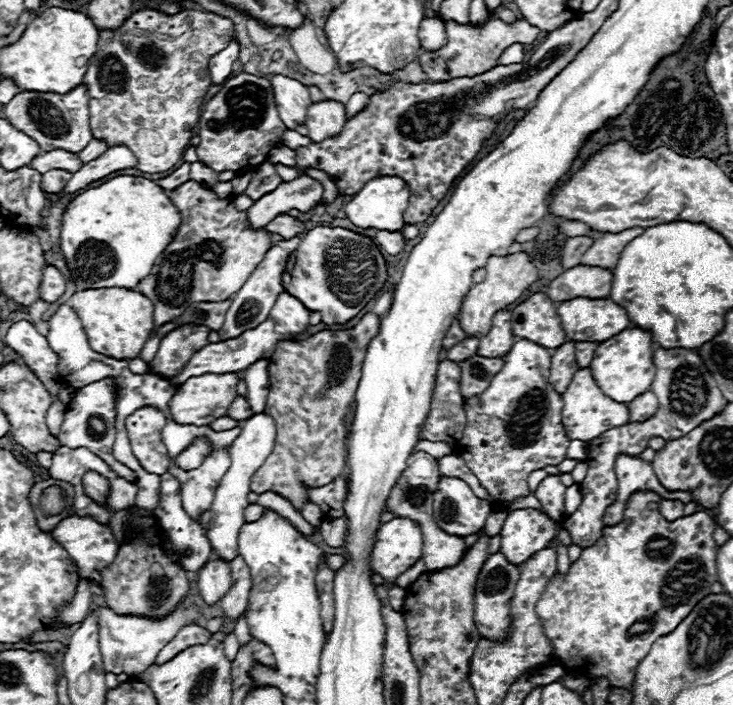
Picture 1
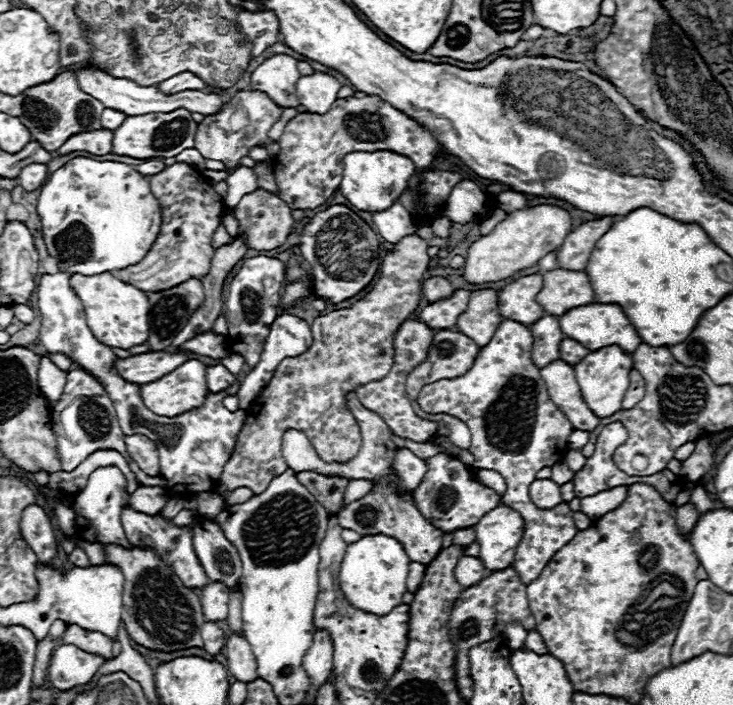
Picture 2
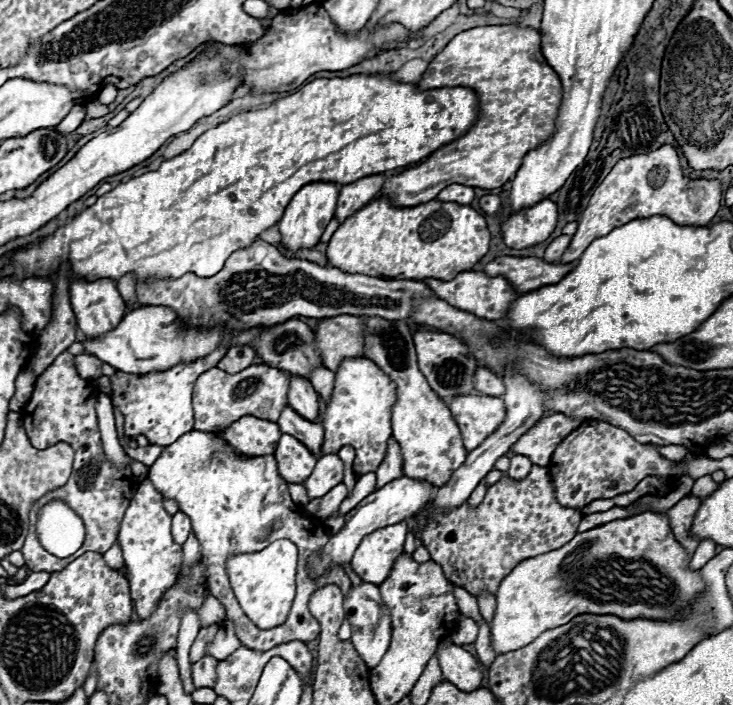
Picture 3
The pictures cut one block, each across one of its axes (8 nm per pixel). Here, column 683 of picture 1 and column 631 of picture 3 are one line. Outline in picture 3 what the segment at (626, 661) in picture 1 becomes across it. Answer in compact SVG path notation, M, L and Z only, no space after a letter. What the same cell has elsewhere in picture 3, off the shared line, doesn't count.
M644 512L632 516L630 522L612 520L588 532L576 534L566 546L522 560L500 584L496 592L496 612L492 620L492 644L496 654L506 654L528 646L546 630L568 624L580 614L612 614L622 620L670 620L688 610L688 604L704 592L706 584L700 570L690 570L690 556L674 538L668 516Z

